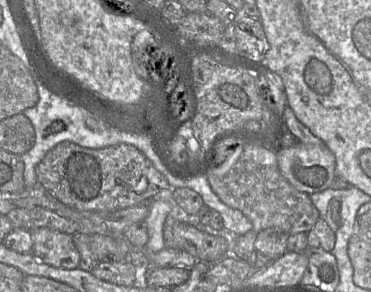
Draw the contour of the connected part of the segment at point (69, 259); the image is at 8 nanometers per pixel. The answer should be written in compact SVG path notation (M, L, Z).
M47 227L29 231L33 240L32 254L37 259L55 268L79 267L80 254L74 244L73 235Z

